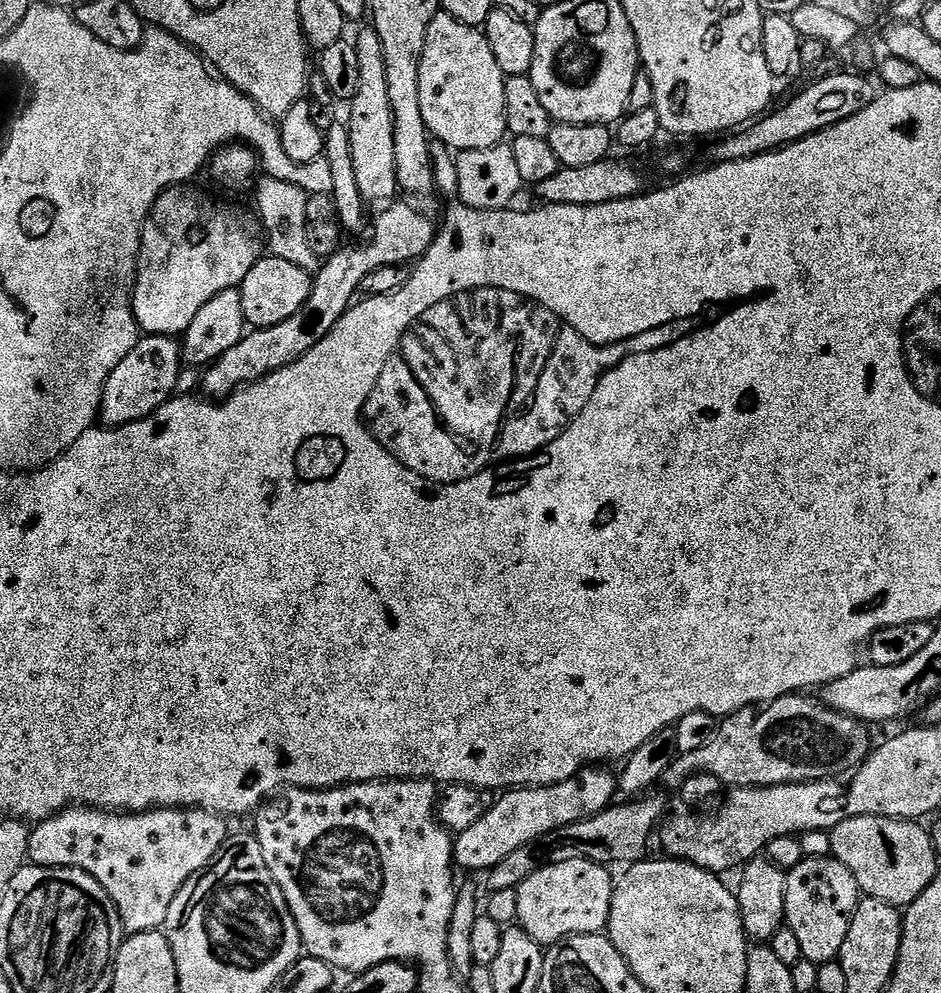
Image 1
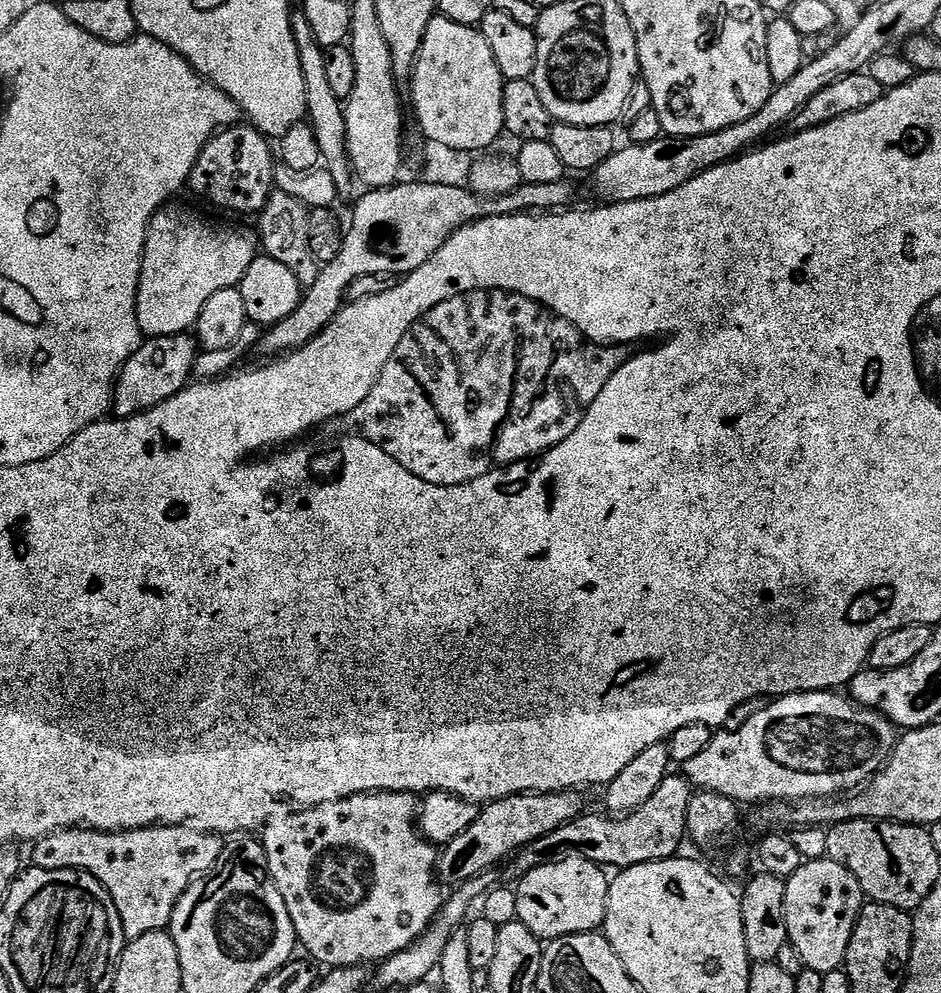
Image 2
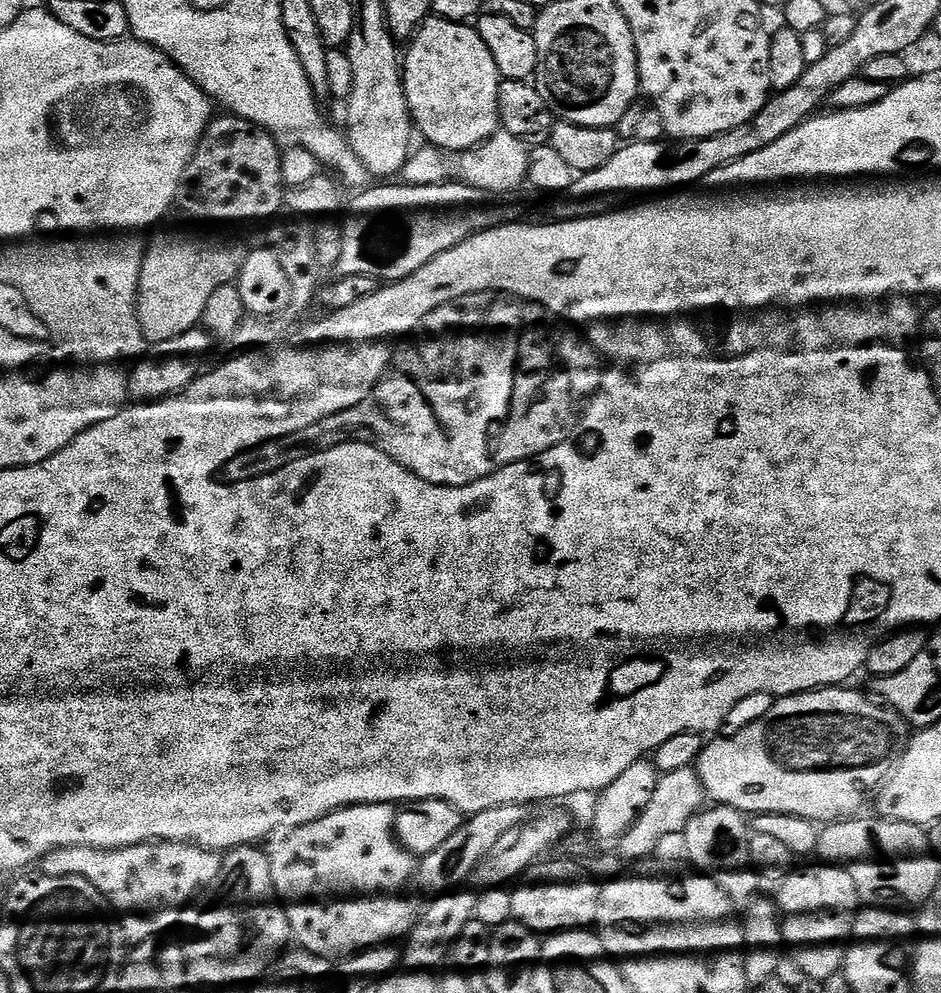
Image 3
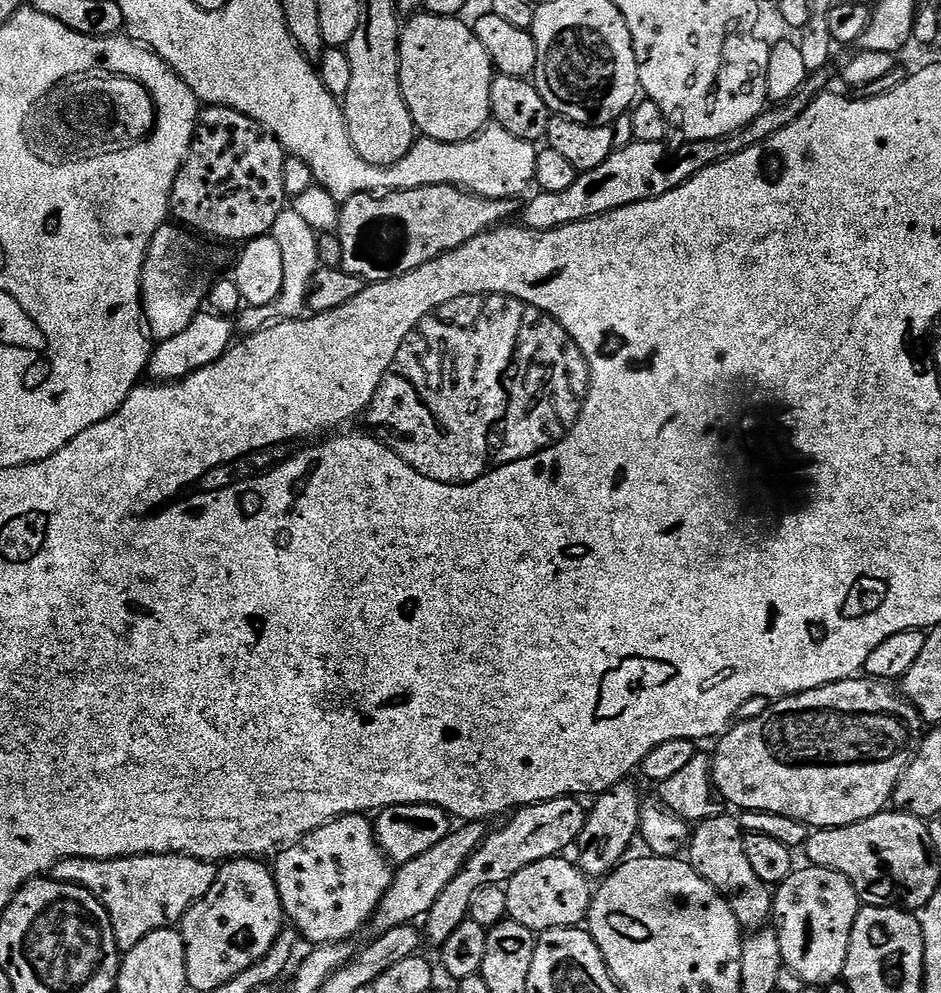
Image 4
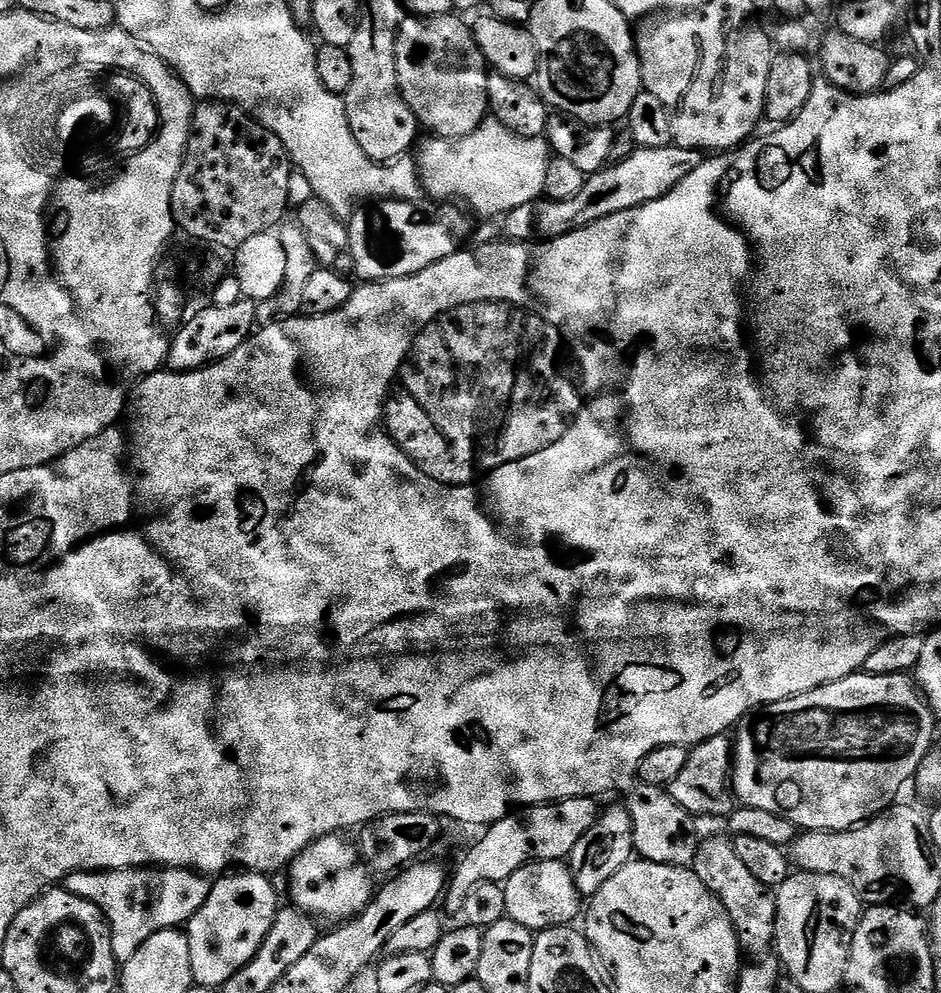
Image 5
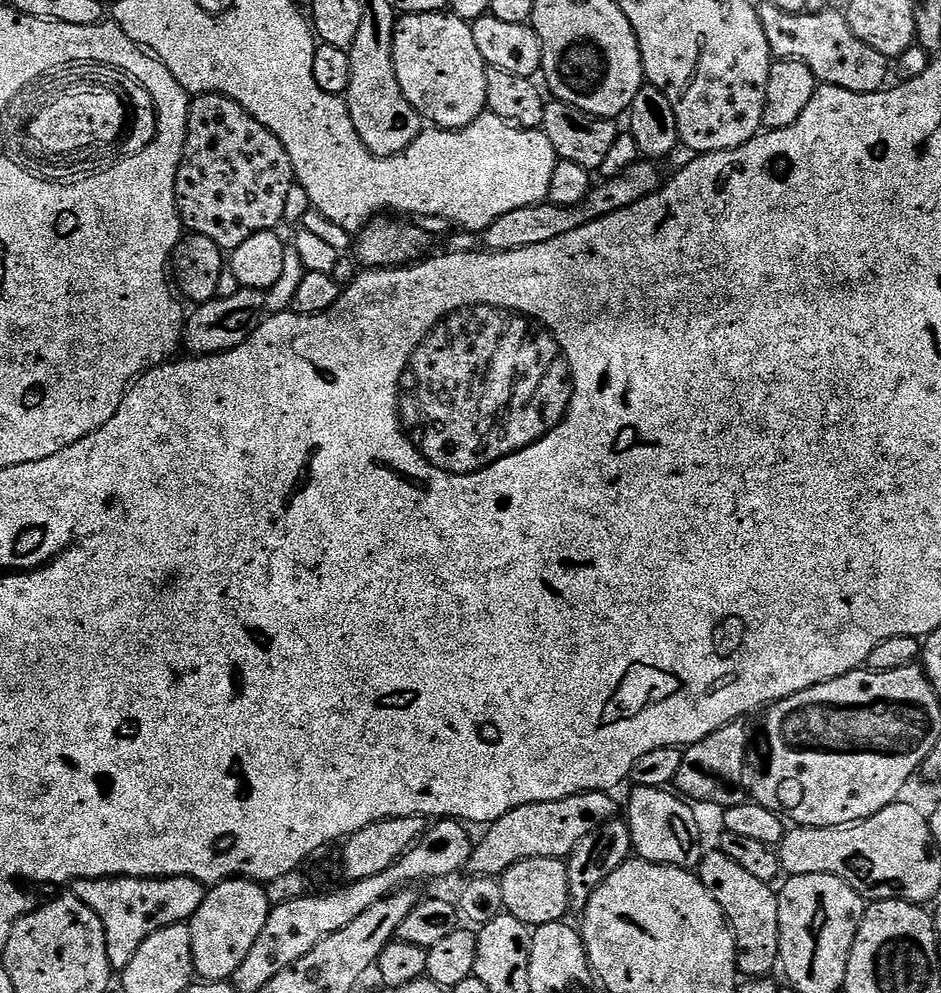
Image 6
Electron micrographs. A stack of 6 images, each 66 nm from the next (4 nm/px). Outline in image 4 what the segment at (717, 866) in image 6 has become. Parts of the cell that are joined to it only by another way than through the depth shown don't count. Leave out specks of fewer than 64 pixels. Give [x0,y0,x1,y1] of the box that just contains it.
[686,814,774,930]

